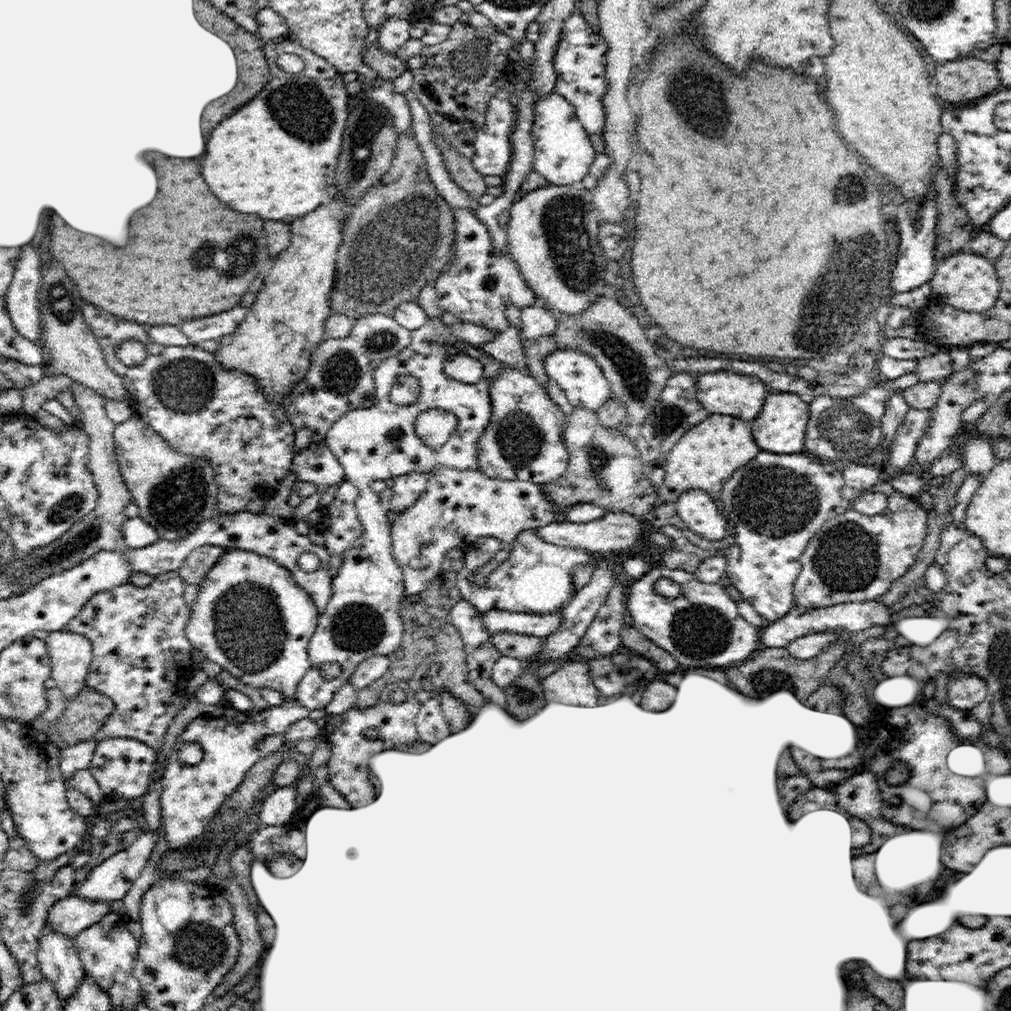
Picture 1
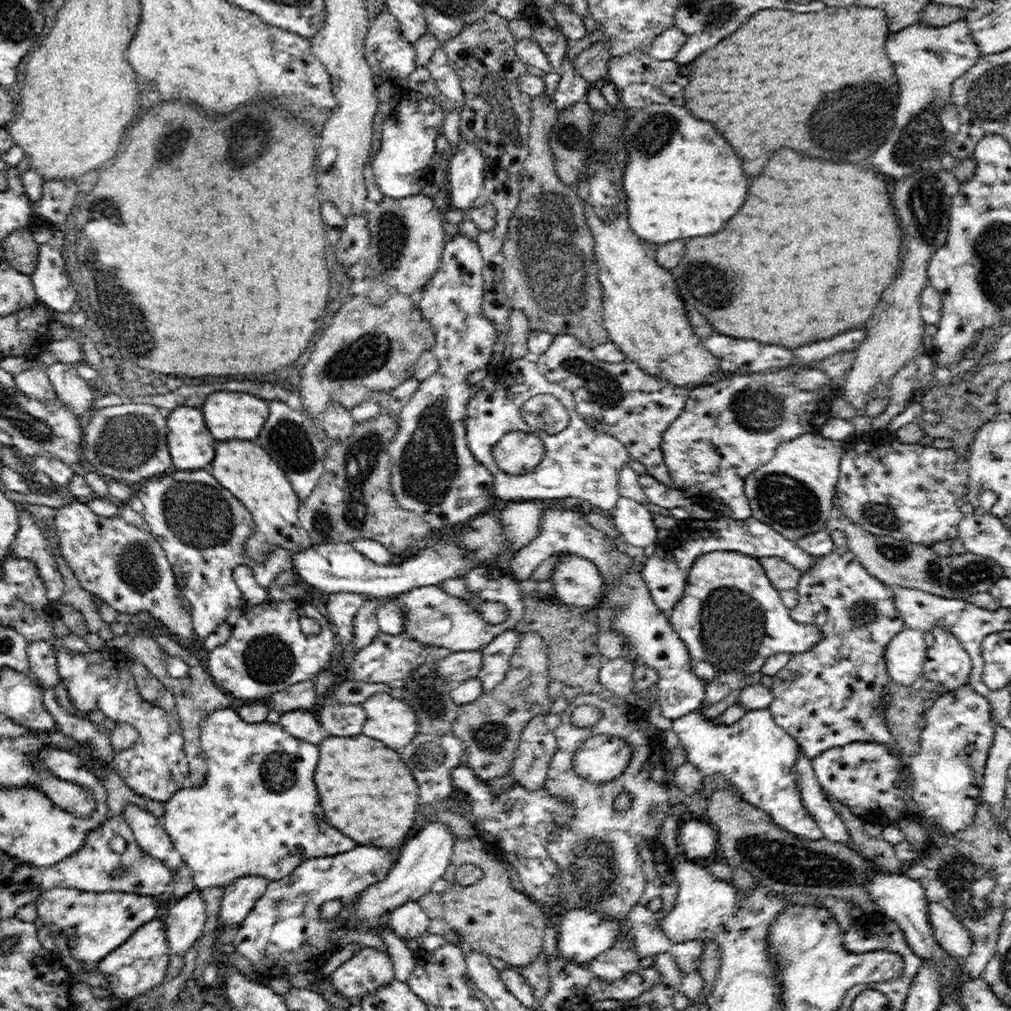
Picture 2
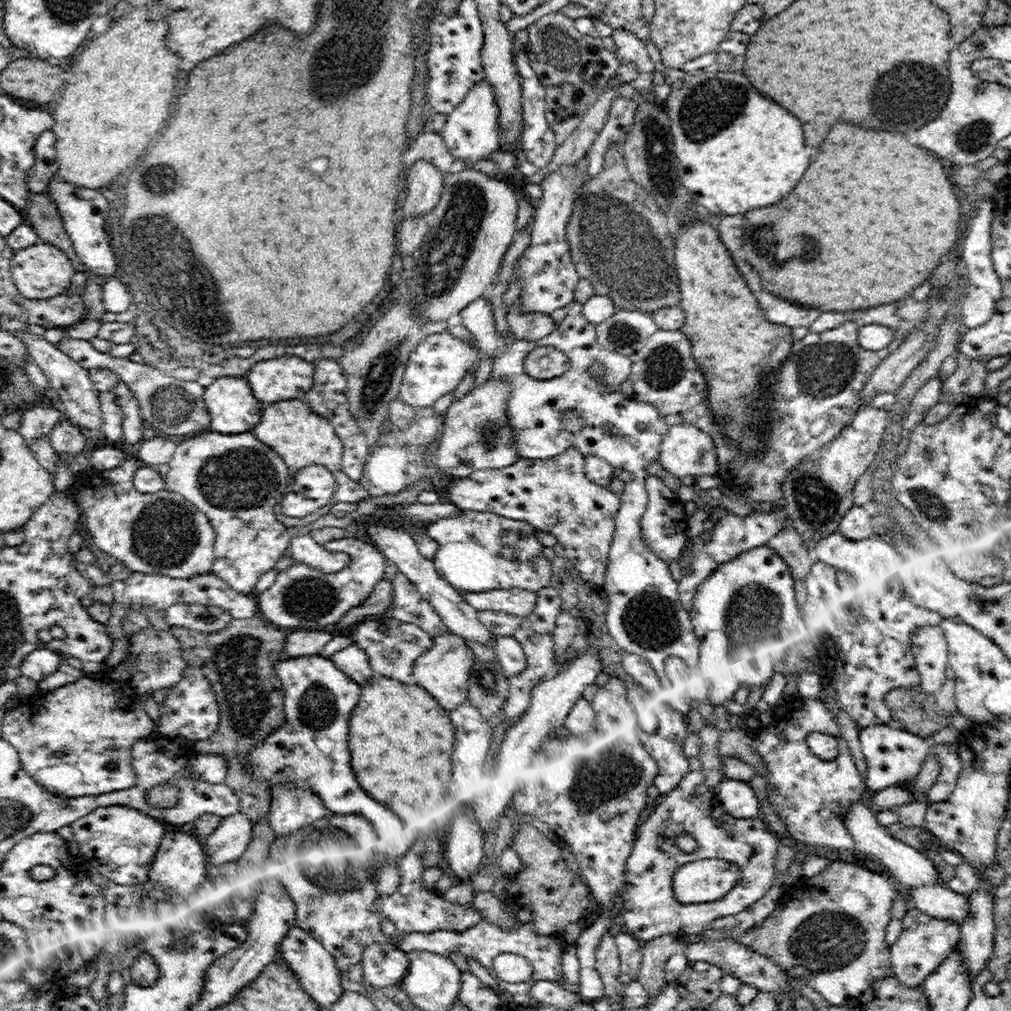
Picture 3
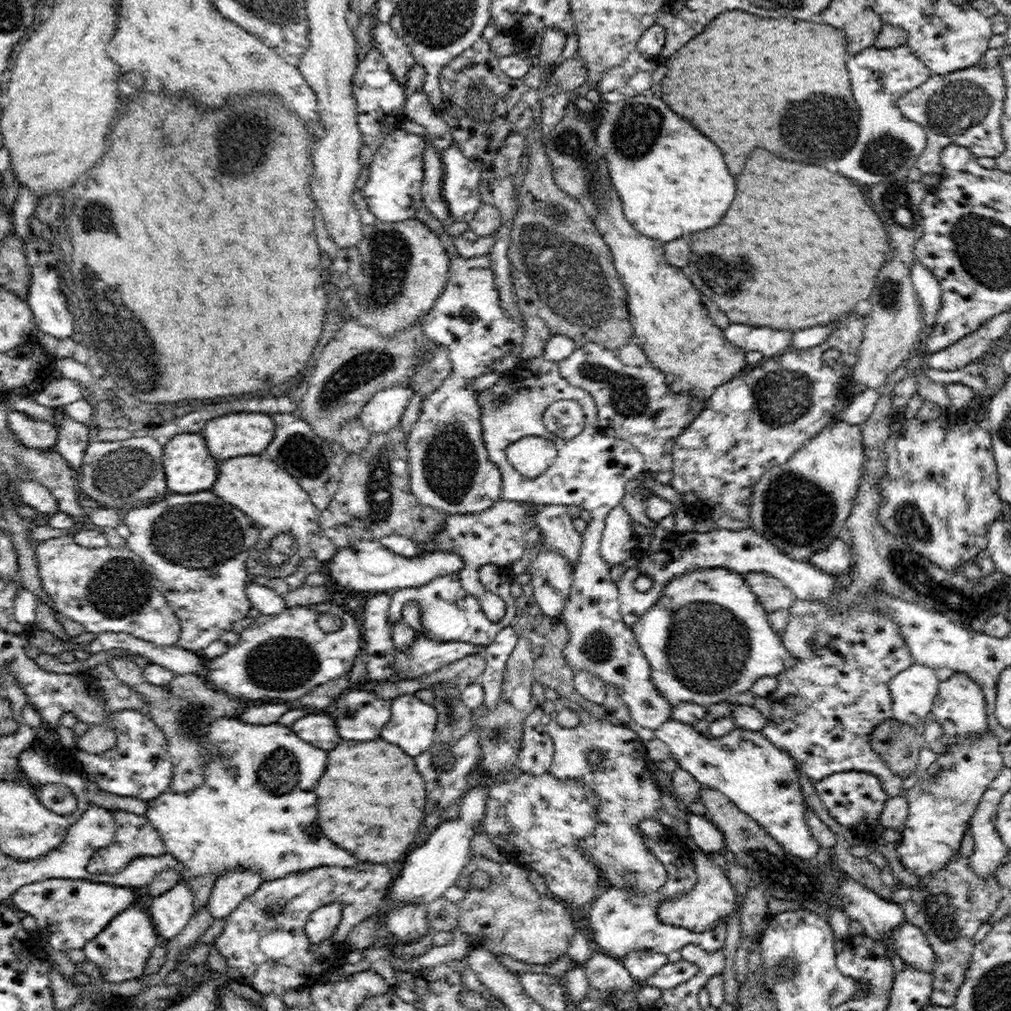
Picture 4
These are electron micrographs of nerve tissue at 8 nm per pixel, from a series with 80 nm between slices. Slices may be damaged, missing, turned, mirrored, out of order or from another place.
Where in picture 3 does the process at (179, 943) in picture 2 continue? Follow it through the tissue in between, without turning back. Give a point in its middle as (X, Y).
(229, 843)

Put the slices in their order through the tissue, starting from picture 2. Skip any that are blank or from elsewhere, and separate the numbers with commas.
2, 4, 1, 3

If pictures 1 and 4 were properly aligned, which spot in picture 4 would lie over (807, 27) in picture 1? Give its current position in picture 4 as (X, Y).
(129, 40)

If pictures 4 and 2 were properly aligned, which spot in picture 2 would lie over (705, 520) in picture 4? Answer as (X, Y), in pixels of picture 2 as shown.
(711, 511)

